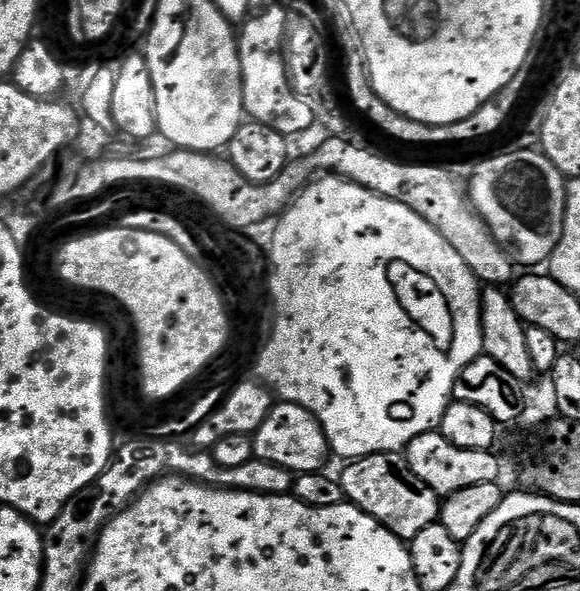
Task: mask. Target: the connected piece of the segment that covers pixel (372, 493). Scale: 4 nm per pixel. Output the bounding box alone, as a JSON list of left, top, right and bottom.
[339,452,442,540]

